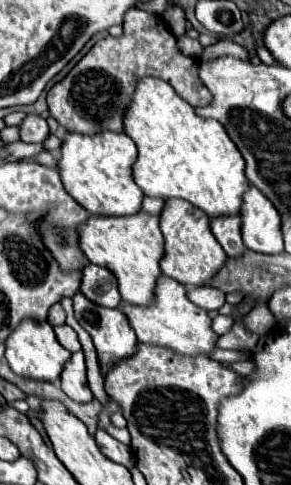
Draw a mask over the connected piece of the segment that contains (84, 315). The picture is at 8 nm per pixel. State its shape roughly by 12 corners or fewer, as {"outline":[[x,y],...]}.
{"outline":[[81,293],[75,319],[93,339],[101,377],[137,353],[137,337],[119,309]]}

